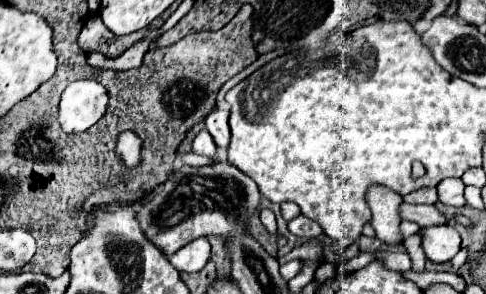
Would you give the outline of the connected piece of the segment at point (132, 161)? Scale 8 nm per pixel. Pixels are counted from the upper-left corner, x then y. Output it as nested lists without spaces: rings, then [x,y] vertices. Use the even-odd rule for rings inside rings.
[[[134,133],[120,135],[116,153],[124,159],[126,167],[136,167],[136,163],[140,161],[140,139]]]

